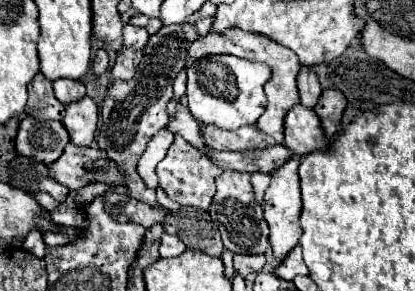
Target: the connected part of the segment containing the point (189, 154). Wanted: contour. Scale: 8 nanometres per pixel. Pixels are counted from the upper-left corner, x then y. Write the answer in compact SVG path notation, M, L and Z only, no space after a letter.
M175 137L171 143L165 159L159 161L157 165L157 177L159 187L169 195L169 198L181 203L181 205L191 205L191 207L201 207L209 209L211 199L215 197L215 177L223 173L215 163L211 163L207 157L203 157L197 149L193 149L183 137Z

